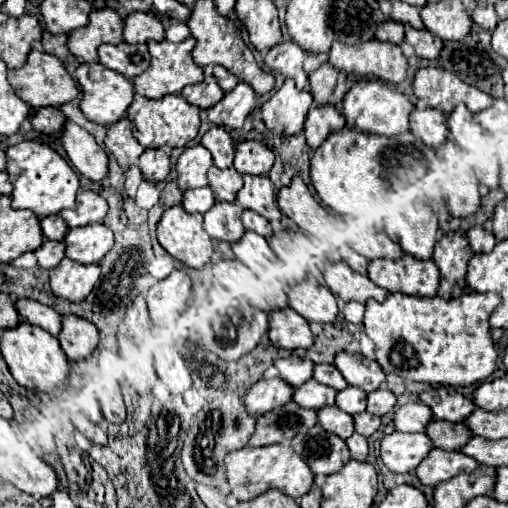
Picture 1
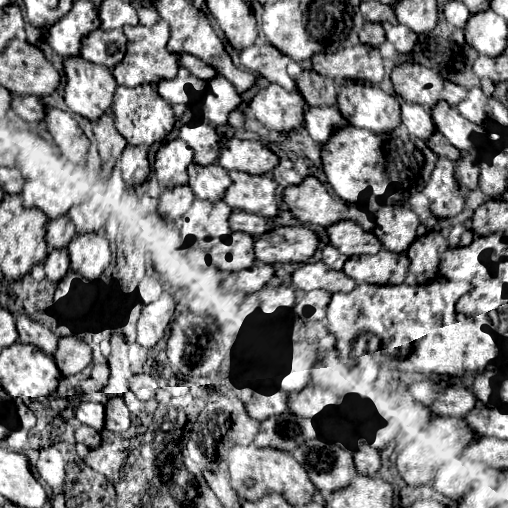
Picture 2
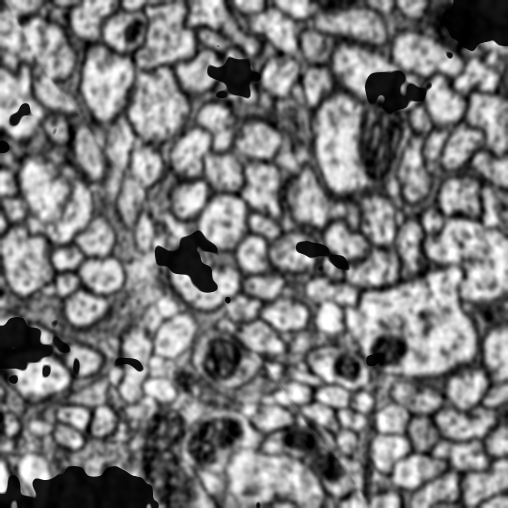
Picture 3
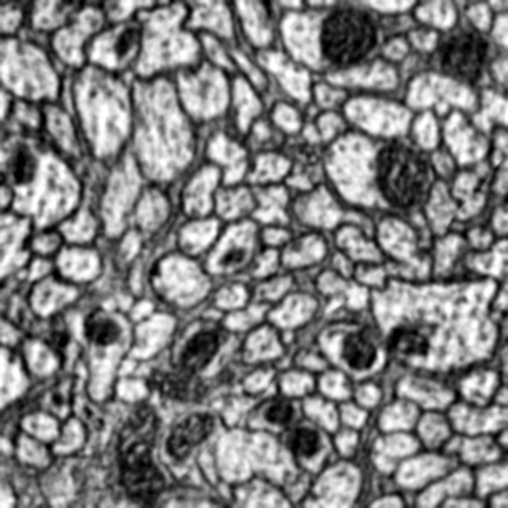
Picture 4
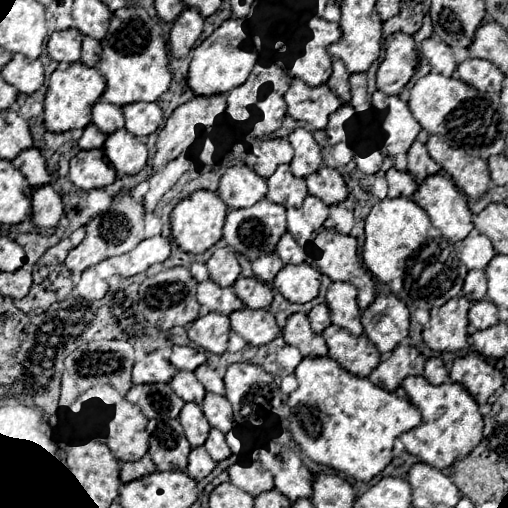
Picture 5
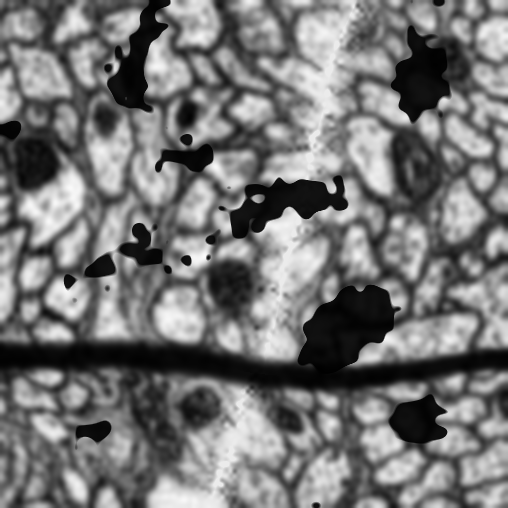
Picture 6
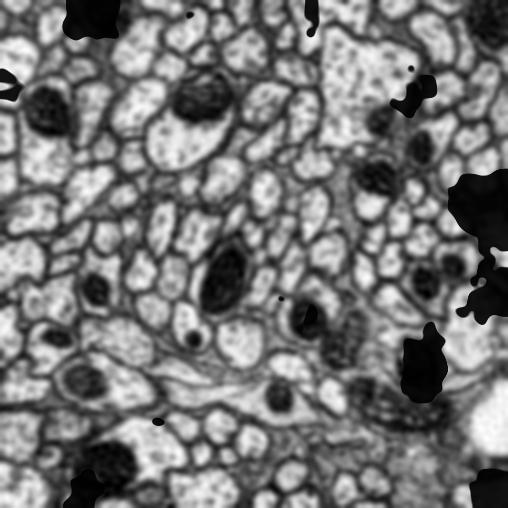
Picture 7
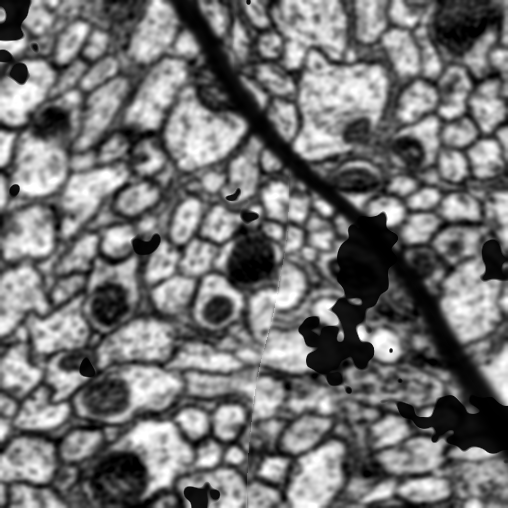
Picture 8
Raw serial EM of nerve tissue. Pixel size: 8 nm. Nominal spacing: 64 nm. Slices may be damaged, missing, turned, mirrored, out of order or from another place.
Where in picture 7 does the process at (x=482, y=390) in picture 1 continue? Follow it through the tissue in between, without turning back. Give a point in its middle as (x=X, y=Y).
(x=443, y=90)

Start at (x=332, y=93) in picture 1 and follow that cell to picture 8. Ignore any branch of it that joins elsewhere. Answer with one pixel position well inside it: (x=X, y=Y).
(x=115, y=146)

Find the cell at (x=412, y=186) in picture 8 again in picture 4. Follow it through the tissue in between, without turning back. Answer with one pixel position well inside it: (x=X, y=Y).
(x=367, y=395)

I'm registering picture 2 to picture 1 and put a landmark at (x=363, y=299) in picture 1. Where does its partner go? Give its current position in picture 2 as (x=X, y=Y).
(x=329, y=291)

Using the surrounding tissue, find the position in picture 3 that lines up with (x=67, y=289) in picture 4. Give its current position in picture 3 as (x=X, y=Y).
(x=96, y=300)

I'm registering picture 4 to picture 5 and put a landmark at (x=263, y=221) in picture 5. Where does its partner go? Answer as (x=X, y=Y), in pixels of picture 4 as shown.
(x=236, y=242)

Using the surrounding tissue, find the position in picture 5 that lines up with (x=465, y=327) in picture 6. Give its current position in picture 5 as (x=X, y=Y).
(x=403, y=419)

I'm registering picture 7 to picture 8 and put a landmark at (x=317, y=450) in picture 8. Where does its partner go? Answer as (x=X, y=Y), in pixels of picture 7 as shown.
(x=296, y=497)

